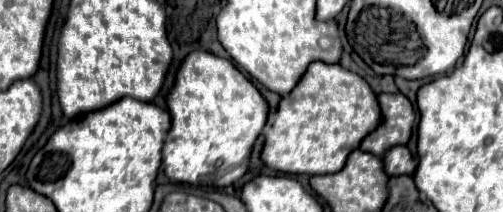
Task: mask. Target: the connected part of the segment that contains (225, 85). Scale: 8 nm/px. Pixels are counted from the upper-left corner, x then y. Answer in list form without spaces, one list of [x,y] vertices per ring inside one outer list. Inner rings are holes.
[[[192,51],[178,69],[176,85],[168,93],[168,111],[172,115],[172,141],[166,141],[162,151],[164,173],[170,181],[200,185],[208,181],[212,187],[230,187],[240,181],[250,163],[250,155],[258,135],[262,133],[268,121],[268,101],[262,97],[258,87],[244,77],[232,61],[216,57],[208,51]]]

